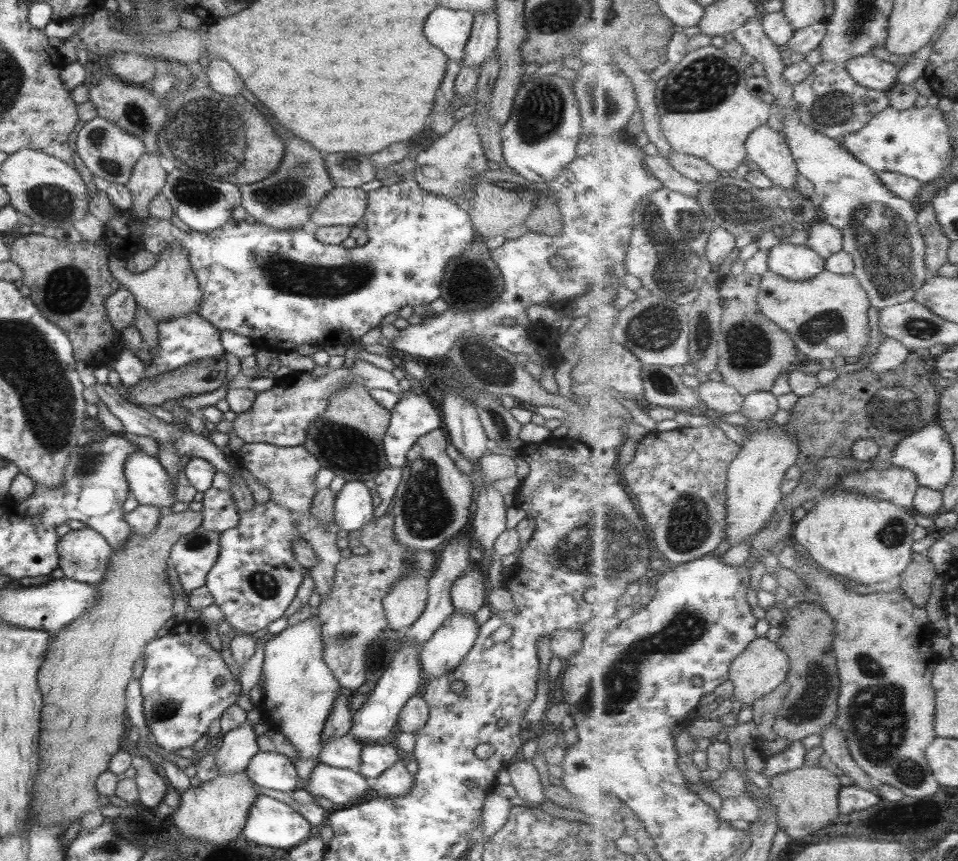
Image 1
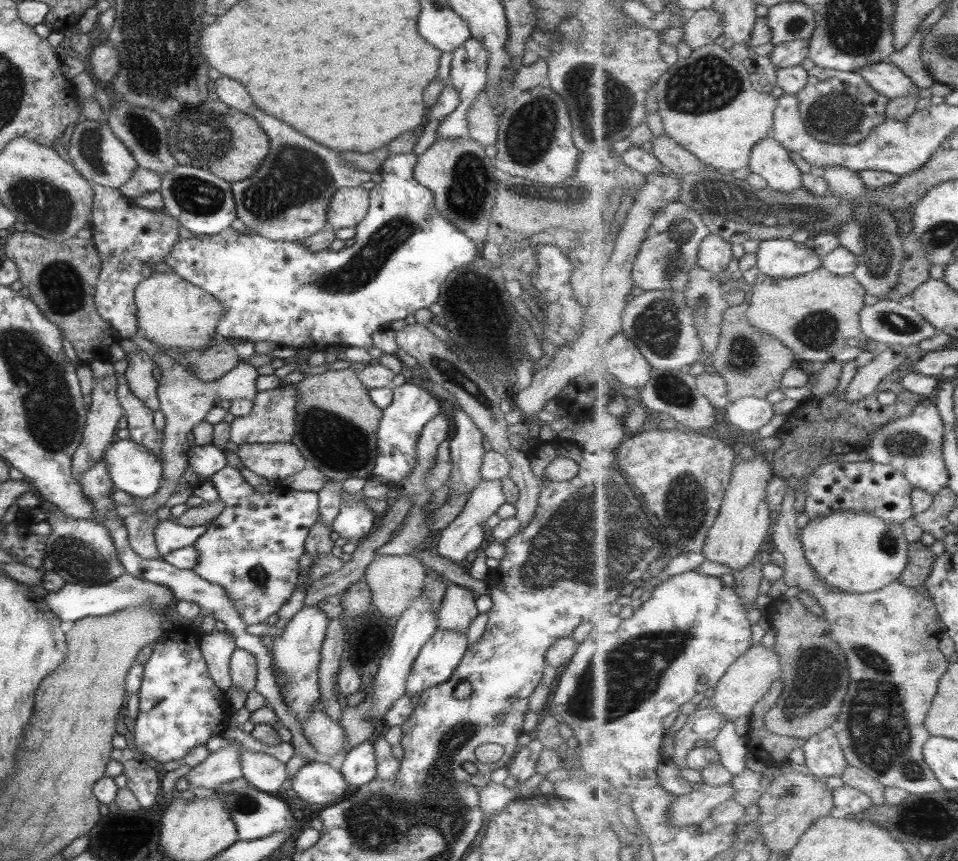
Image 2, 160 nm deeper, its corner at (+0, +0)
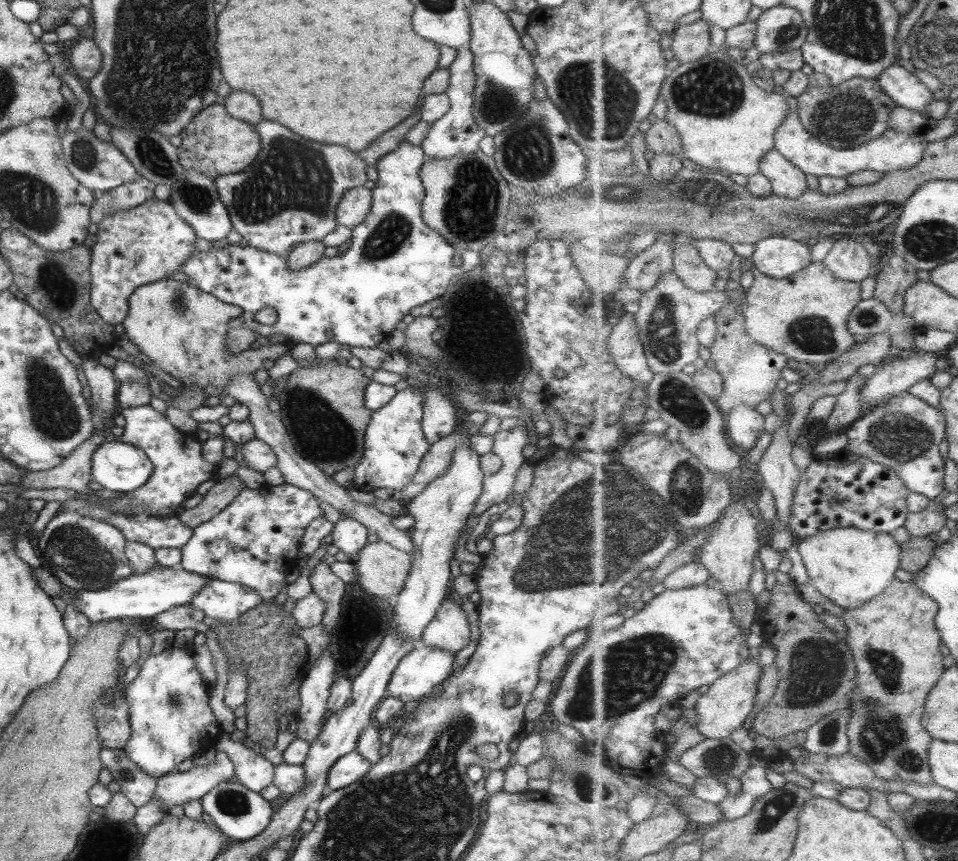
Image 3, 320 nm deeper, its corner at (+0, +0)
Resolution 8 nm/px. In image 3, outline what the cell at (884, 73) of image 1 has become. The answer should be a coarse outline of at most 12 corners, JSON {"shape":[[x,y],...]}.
{"shape":[[900,61],[877,80],[898,106],[923,113],[934,99]]}

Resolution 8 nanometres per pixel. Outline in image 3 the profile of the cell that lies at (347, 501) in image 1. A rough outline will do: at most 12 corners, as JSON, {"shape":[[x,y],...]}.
{"shape":[[341,516],[331,542],[353,560],[366,545],[368,530]]}

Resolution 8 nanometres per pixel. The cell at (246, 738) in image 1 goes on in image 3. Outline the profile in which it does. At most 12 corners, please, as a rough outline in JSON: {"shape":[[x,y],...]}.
{"shape":[[224,752],[213,763],[173,770],[156,779],[152,796],[171,806],[198,800],[213,785],[233,780]]}

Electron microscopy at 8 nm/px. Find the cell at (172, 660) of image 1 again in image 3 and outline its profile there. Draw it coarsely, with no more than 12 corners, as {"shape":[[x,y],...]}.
{"shape":[[190,652],[145,657],[124,686],[123,750],[158,779],[222,731]]}

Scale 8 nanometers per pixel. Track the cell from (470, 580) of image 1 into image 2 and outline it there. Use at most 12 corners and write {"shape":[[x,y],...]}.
{"shape":[[445,587],[436,627],[466,633],[478,616],[469,588]]}

